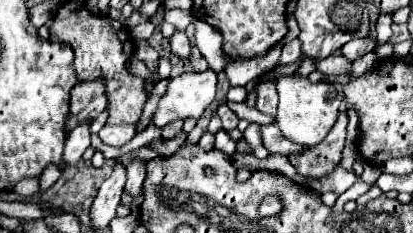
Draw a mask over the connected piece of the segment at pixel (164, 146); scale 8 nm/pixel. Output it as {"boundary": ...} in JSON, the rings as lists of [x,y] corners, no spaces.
{"boundary":[[[182,131],[176,139],[158,139],[158,141],[154,141],[152,143],[152,147],[160,153],[160,155],[164,155],[164,157],[168,157],[168,155],[172,155],[174,151],[178,151],[182,145],[184,145],[184,141],[186,141],[186,133]]]}

